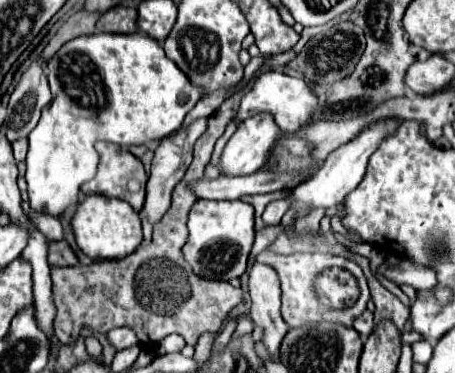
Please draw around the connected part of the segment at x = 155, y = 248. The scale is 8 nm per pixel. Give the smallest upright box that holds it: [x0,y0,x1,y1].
[51,76,259,350]

